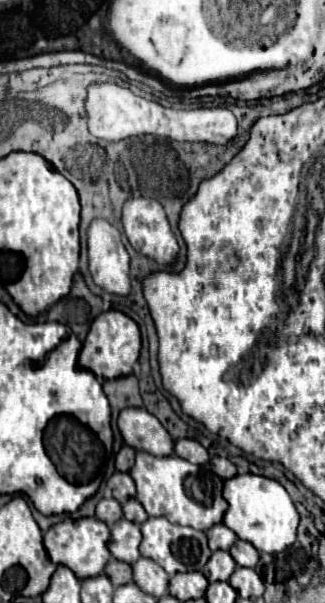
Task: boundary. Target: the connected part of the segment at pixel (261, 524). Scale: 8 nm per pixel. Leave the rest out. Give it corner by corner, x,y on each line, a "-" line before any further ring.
237,475
225,481
225,499
229,509
223,517
223,523
237,533
239,539
251,543
259,553
277,553
285,551
297,537
299,513
281,483
261,475

